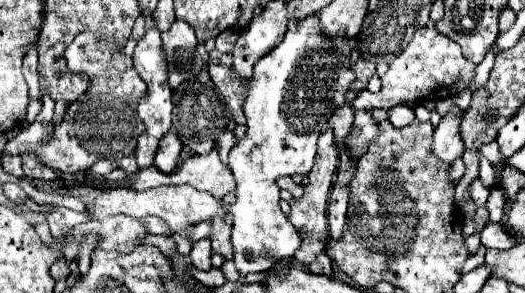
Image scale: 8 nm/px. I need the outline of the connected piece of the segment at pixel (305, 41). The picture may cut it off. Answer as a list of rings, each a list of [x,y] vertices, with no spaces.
[[[315,16],[305,20],[289,20],[289,28],[285,38],[279,46],[275,46],[259,64],[255,64],[249,92],[243,104],[243,112],[247,118],[247,132],[245,138],[239,140],[229,152],[231,172],[237,182],[237,196],[235,202],[229,206],[229,214],[233,216],[233,262],[241,276],[249,273],[268,271],[273,262],[293,258],[301,240],[295,232],[293,224],[279,208],[279,186],[275,180],[279,176],[293,176],[293,174],[307,174],[315,162],[317,154],[317,138],[319,132],[325,128],[327,120],[331,118],[333,110],[345,102],[345,92],[349,90],[355,74],[351,72],[351,44],[343,36],[339,40],[331,40],[321,36],[319,24]]]

